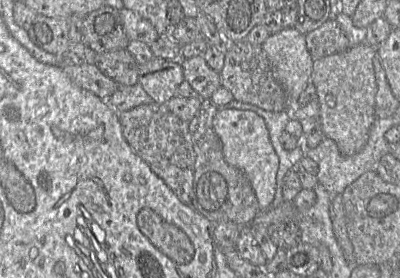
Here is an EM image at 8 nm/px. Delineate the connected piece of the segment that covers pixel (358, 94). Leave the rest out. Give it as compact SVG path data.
M363 43L313 62L311 81L320 106L319 123L324 136L335 141L344 156L353 156L364 148L376 119L377 83L373 65L376 51L377 48Z

